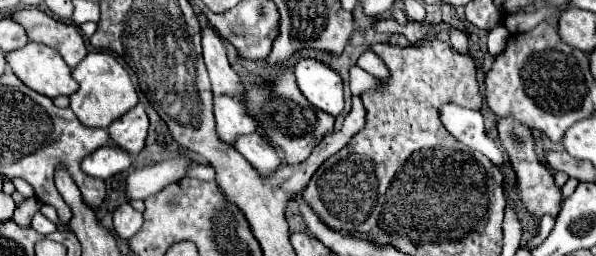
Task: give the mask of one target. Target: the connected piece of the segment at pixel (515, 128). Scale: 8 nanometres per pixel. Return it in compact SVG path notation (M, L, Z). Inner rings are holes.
M503 117L497 119L499 125L499 139L501 145L505 147L505 151L509 153L509 161L517 173L517 183L519 183L519 195L521 195L521 203L527 207L529 213L533 213L535 217L543 217L543 215L553 215L557 217L561 211L561 189L555 185L553 175L549 169L545 169L541 165L541 161L535 155L535 141L533 135L529 131L527 125L511 119L511 117Z

